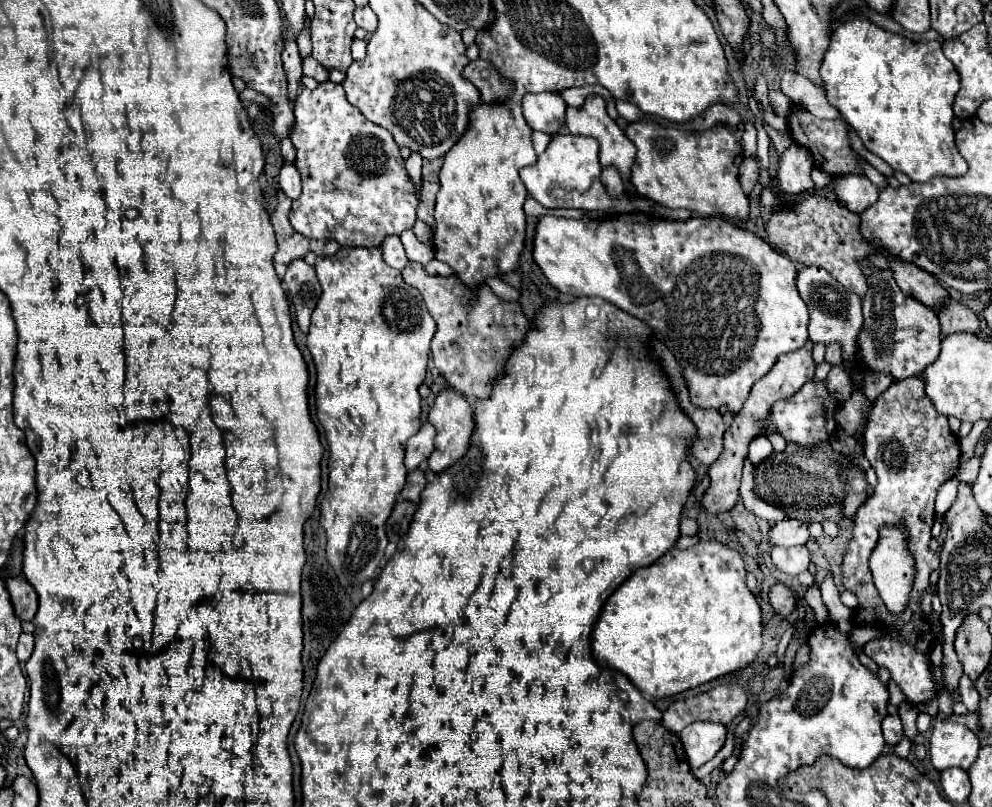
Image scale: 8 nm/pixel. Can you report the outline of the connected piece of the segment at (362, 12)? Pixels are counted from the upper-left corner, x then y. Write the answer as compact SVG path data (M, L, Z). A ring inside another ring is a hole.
M357 7L355 9L355 21L367 33L373 33L377 29L377 15L369 7Z

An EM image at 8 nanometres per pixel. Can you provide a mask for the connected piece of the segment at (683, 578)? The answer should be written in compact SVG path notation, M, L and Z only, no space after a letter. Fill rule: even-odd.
M699 541L691 549L673 547L653 565L637 569L605 603L593 629L597 663L625 673L631 683L653 699L673 697L751 665L761 649L761 607L745 585L743 557L719 541Z

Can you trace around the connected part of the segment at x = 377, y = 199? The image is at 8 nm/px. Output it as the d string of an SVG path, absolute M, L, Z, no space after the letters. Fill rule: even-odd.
M325 81L317 89L303 89L295 99L295 127L291 141L297 149L295 165L303 179L303 193L293 201L291 225L295 231L309 239L333 239L339 245L349 247L379 247L387 235L401 235L415 223L417 199L415 187L405 171L405 161L395 147L391 133L363 117L355 105L345 97L341 85Z

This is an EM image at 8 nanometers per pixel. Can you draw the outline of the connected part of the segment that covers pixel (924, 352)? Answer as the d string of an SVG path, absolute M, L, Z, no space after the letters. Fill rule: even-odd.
M889 269L875 271L867 277L867 293L863 297L863 333L859 333L861 357L867 369L891 373L895 381L919 375L935 357L941 345L941 327L933 309L905 295Z

